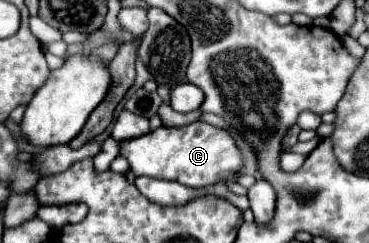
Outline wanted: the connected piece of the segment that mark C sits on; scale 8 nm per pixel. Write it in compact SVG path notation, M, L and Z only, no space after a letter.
M196 121L186 127L158 127L146 135L120 141L120 155L128 159L134 175L146 175L198 189L230 179L242 167L242 155L226 129Z

